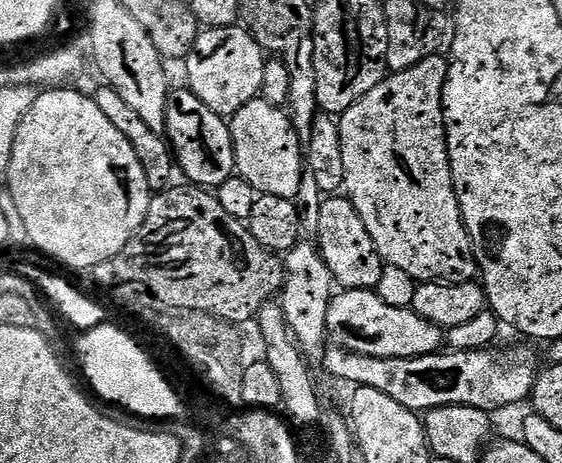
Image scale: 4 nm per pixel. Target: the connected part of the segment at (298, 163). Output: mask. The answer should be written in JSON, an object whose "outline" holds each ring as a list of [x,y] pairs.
{"outline":[[[259,98],[240,109],[229,121],[229,126],[234,143],[234,166],[237,175],[243,176],[253,186],[254,191],[261,195],[294,200],[300,190],[304,171],[304,144],[298,139],[298,132],[289,115],[279,105]]]}

